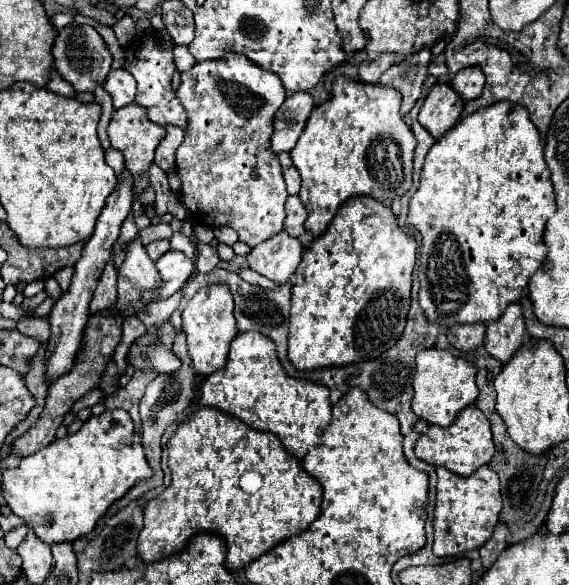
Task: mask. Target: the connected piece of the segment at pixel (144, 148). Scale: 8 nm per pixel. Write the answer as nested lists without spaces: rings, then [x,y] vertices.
[[[129,103],[129,105],[125,105],[125,107],[121,107],[113,113],[107,133],[109,133],[111,145],[115,149],[123,151],[123,155],[125,155],[125,167],[129,169],[129,173],[135,179],[135,191],[143,191],[149,185],[147,169],[153,163],[153,153],[155,153],[157,145],[165,137],[165,127],[161,127],[161,125],[153,123],[151,119],[147,119],[145,107],[139,107],[137,103]]]

